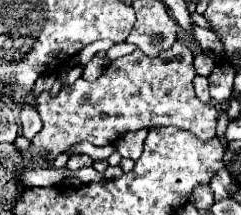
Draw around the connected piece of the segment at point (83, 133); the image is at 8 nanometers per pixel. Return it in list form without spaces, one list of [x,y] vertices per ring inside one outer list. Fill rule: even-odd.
[[[175,42],[171,50],[161,52],[157,58],[147,58],[143,52],[135,50],[133,54],[109,62],[103,74],[93,82],[79,78],[75,84],[63,86],[61,92],[51,98],[49,92],[43,92],[37,98],[37,112],[43,128],[35,140],[31,140],[27,156],[21,148],[17,148],[17,152],[27,160],[49,164],[79,142],[87,140],[95,146],[107,146],[125,132],[153,126],[177,126],[207,142],[215,136],[217,112],[195,96],[193,78],[193,52],[181,42]]]

